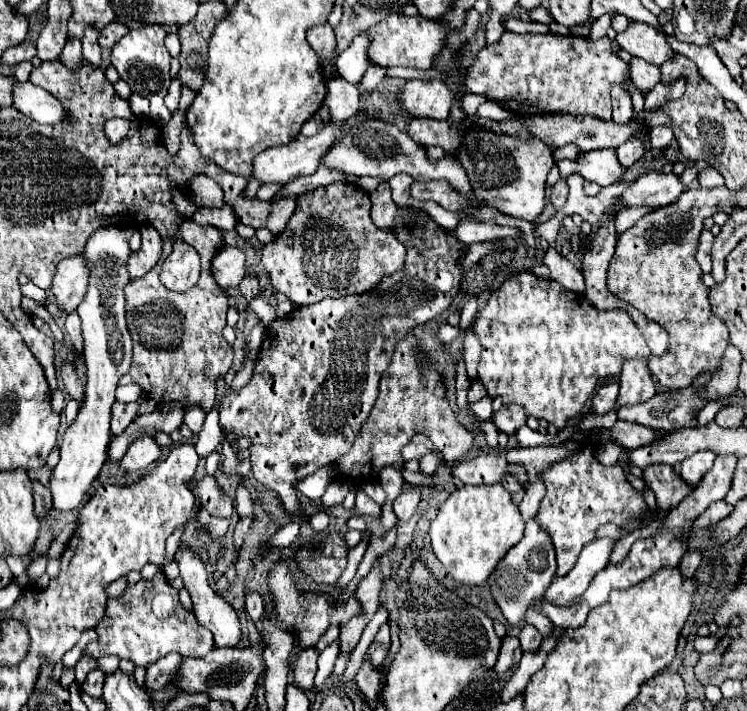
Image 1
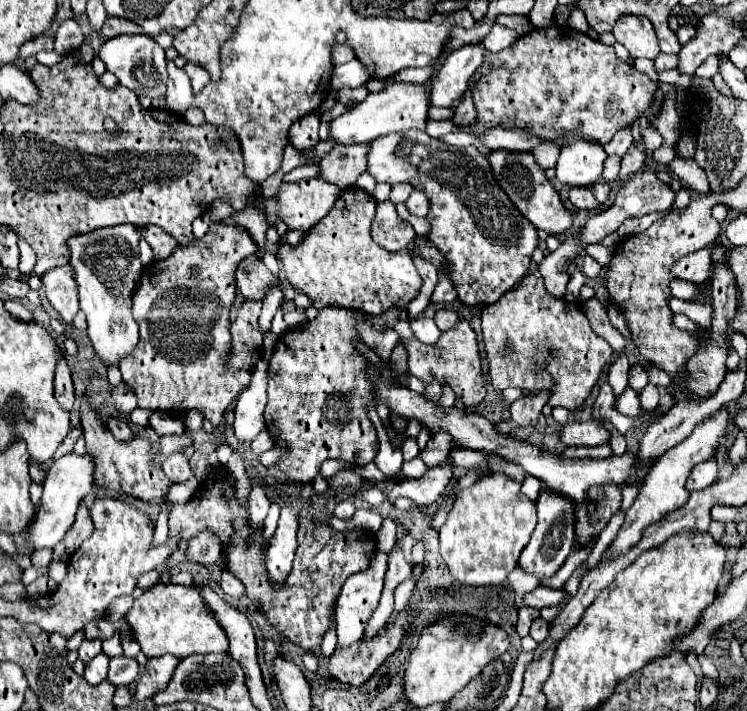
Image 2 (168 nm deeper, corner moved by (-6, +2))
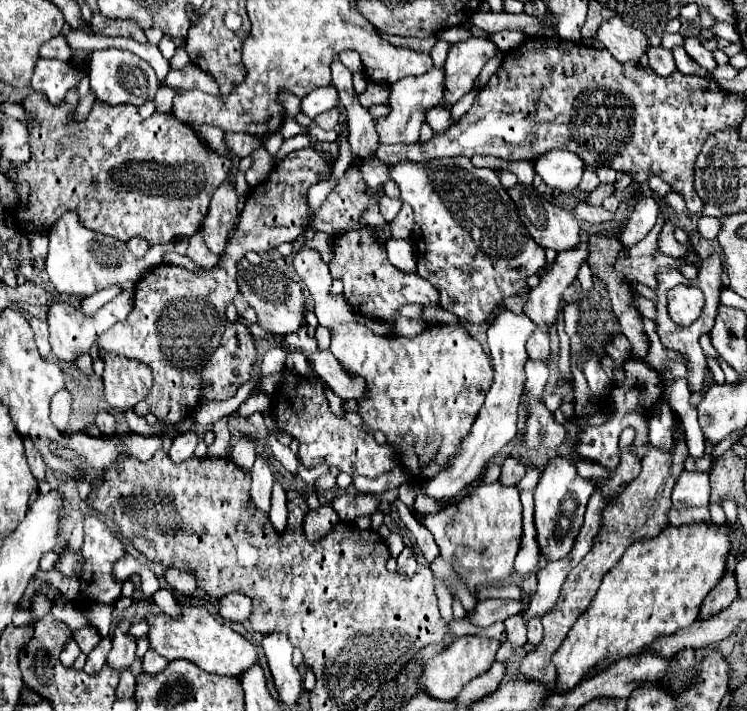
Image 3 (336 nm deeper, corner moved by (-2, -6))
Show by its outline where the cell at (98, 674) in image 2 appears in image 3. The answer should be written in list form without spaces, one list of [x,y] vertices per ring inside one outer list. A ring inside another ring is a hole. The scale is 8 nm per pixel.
[[[102,639],[102,641],[90,651],[90,655],[88,655],[88,659],[86,659],[86,665],[84,665],[84,673],[88,673],[88,675],[98,673],[98,671],[102,669],[102,665],[106,663],[106,655],[110,653],[110,649],[112,649],[112,641],[110,641],[110,639]]]

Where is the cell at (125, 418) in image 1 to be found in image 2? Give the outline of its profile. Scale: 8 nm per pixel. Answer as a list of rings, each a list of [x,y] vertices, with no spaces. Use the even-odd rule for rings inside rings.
[[[124,381],[116,387],[112,387],[110,393],[112,393],[112,399],[116,403],[116,411],[128,415],[132,409],[136,409],[136,395]]]

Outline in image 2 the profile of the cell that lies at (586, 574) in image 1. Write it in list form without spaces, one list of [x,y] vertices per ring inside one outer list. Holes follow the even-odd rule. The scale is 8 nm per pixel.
[[[718,409],[718,413],[712,413],[706,421],[702,421],[702,425],[696,425],[694,433],[686,441],[678,443],[674,449],[666,451],[658,459],[658,463],[650,469],[650,473],[646,475],[642,487],[638,489],[634,505],[626,511],[624,525],[620,527],[618,537],[604,551],[604,557],[614,557],[614,555],[620,555],[620,553],[628,553],[630,547],[640,541],[642,531],[646,529],[646,525],[658,523],[662,517],[666,517],[668,513],[676,511],[678,507],[682,507],[686,503],[688,491],[684,489],[684,483],[686,483],[690,471],[694,469],[694,465],[698,465],[702,461],[708,461],[710,457],[716,457],[720,441],[728,431],[728,421],[730,421],[730,411],[728,409]]]

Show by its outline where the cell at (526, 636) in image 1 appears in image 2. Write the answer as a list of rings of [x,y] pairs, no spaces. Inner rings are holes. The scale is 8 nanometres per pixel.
[[[538,617],[538,619],[532,621],[530,637],[532,637],[536,643],[542,643],[542,641],[546,639],[546,633],[548,633],[548,631],[550,631],[550,629],[548,629],[548,623],[546,623],[542,617]]]

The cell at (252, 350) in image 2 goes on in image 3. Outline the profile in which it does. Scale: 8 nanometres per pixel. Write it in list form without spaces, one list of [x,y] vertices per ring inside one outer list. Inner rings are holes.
[[[236,323],[236,325],[240,325],[240,327],[238,327],[238,331],[234,331],[234,337],[222,337],[220,347],[212,353],[210,363],[208,363],[208,365],[204,367],[204,371],[202,371],[202,395],[204,395],[204,401],[210,401],[210,399],[226,401],[226,399],[234,397],[236,389],[238,389],[244,381],[248,381],[248,379],[252,377],[252,369],[254,369],[254,365],[256,365],[256,341],[254,341],[254,337],[252,337],[252,333],[250,333],[250,325],[242,325],[242,323]]]

